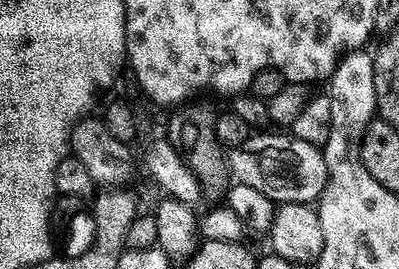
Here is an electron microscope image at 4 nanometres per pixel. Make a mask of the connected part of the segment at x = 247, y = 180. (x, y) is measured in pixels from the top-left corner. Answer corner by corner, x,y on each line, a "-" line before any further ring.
268,133
249,134
245,143
227,152
231,178
242,185
254,185
258,193
266,193
266,197
270,197
277,205
315,204
328,180
323,150
295,137
283,139
280,135
264,134

